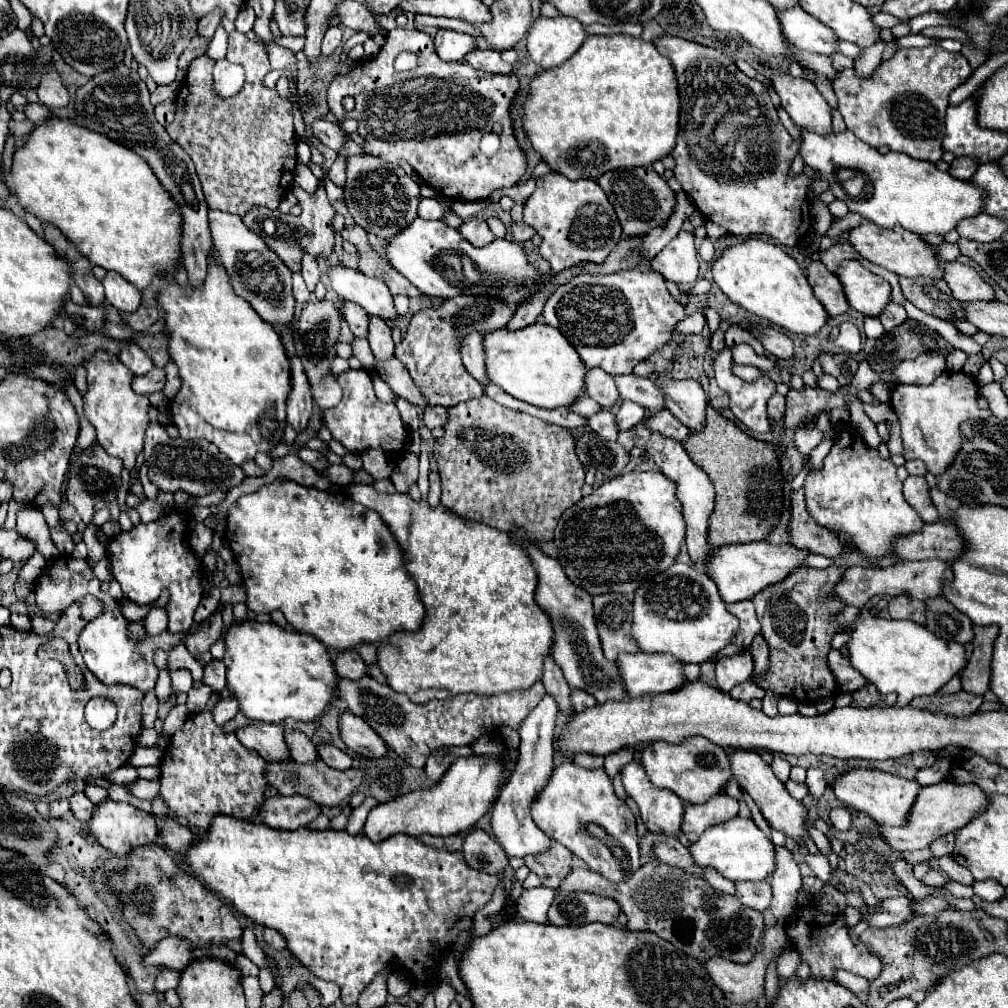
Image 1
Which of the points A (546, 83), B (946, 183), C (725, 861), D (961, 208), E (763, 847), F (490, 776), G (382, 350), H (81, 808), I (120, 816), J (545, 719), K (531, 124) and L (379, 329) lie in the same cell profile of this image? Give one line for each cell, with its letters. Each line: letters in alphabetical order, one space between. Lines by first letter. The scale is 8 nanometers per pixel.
A K
B D
C E
F
G L
H
I
J

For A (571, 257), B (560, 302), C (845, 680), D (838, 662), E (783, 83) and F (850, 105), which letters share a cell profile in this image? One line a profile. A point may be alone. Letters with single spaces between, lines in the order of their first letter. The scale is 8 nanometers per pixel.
A
B
C D
E
F

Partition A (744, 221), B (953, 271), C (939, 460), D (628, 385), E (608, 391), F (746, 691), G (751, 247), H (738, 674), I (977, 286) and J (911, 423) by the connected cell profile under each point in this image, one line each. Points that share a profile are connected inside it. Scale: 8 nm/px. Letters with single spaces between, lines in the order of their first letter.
A
B I
C J
D
E
F
G
H

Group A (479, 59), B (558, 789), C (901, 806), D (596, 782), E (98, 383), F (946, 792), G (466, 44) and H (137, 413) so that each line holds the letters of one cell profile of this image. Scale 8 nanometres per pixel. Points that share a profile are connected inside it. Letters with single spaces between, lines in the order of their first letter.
A
B D
C
E H
F
G

